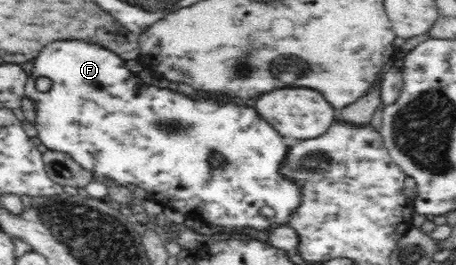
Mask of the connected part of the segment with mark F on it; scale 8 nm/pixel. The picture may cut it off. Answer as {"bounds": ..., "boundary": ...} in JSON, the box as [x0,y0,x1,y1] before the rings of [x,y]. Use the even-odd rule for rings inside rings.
{"bounds":[25,40,302,230],"boundary":[[[58,40],[58,42],[50,42],[48,46],[42,48],[42,54],[34,60],[34,68],[32,68],[31,79],[26,81],[25,96],[30,100],[34,100],[36,119],[33,125],[36,128],[37,136],[41,143],[46,146],[47,150],[63,152],[69,154],[82,168],[86,168],[88,172],[93,172],[96,181],[104,180],[104,178],[112,178],[116,184],[127,185],[134,184],[138,188],[144,188],[148,191],[149,198],[158,202],[160,205],[170,206],[178,212],[183,213],[186,217],[198,218],[200,222],[205,224],[216,224],[216,226],[226,226],[226,228],[254,228],[254,230],[262,230],[264,228],[273,228],[274,224],[286,225],[290,216],[296,213],[298,206],[302,205],[301,186],[297,186],[297,182],[280,173],[280,168],[284,164],[284,156],[288,156],[289,148],[284,144],[284,136],[280,136],[268,122],[264,122],[258,112],[254,108],[246,108],[246,106],[236,106],[236,104],[224,104],[224,102],[216,102],[216,100],[190,100],[184,94],[176,94],[172,90],[164,90],[164,88],[156,88],[156,86],[144,86],[140,84],[140,78],[136,78],[124,64],[122,58],[118,58],[114,52],[104,50],[102,46],[96,44],[88,44],[82,40]],[[44,76],[52,80],[52,86],[47,92],[41,92],[36,89],[35,79]],[[214,152],[222,155],[222,164],[211,166],[209,156]],[[262,208],[272,208],[274,216],[268,218],[264,216],[260,210]]]}

